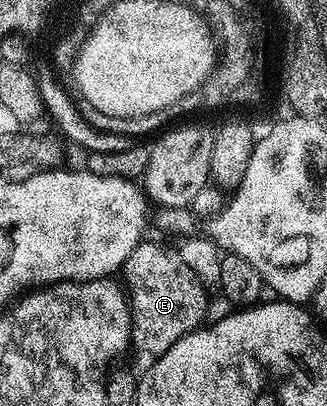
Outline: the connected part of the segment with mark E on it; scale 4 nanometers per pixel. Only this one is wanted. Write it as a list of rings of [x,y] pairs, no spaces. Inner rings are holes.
[[[140,243],[122,265],[120,272],[121,275],[126,275],[124,284],[130,298],[130,317],[134,319],[134,329],[130,339],[135,349],[138,347],[140,351],[147,352],[150,358],[157,358],[165,354],[172,346],[176,346],[180,338],[184,338],[195,328],[203,327],[207,319],[205,316],[208,288],[200,278],[196,278],[196,274],[192,274],[188,262],[180,258],[177,247],[165,248],[162,244]]]

